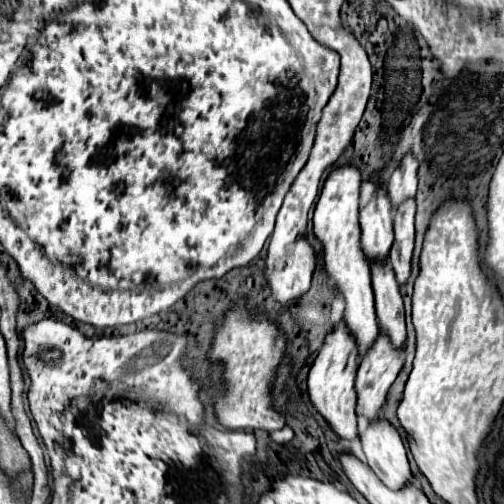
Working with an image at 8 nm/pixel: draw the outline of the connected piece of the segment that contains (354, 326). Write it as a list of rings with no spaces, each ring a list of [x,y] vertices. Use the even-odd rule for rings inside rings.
[[[342,166],[330,172],[322,192],[318,196],[312,224],[314,236],[322,244],[324,270],[334,280],[336,290],[344,296],[344,324],[354,336],[358,346],[358,358],[368,354],[368,348],[374,346],[380,328],[374,314],[374,294],[370,286],[370,268],[366,256],[360,248],[360,224],[358,224],[358,196],[360,196],[360,172],[356,166]]]

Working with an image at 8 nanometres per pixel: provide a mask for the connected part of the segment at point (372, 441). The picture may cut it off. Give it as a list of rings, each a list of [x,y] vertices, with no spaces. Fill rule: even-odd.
[[[384,420],[374,422],[360,434],[360,442],[368,458],[368,466],[390,490],[402,490],[412,484],[406,448],[394,426]]]

